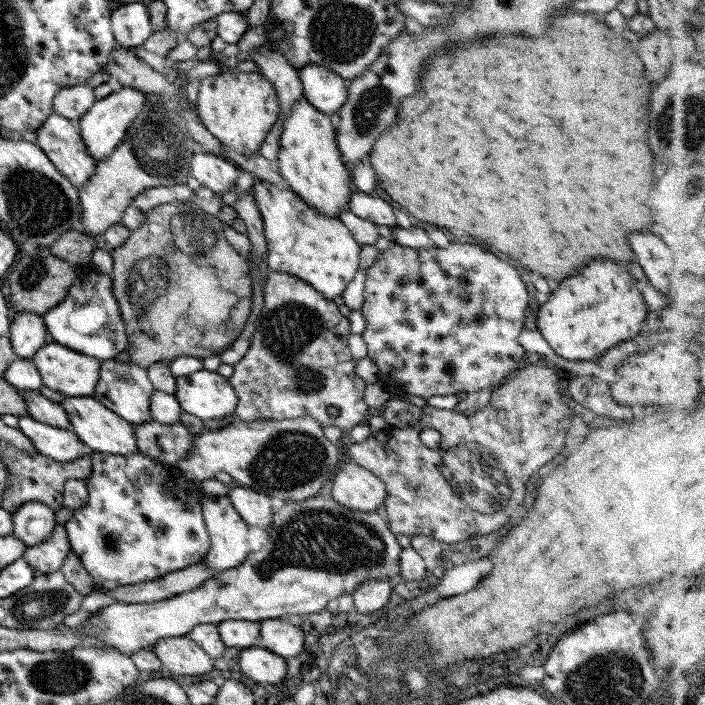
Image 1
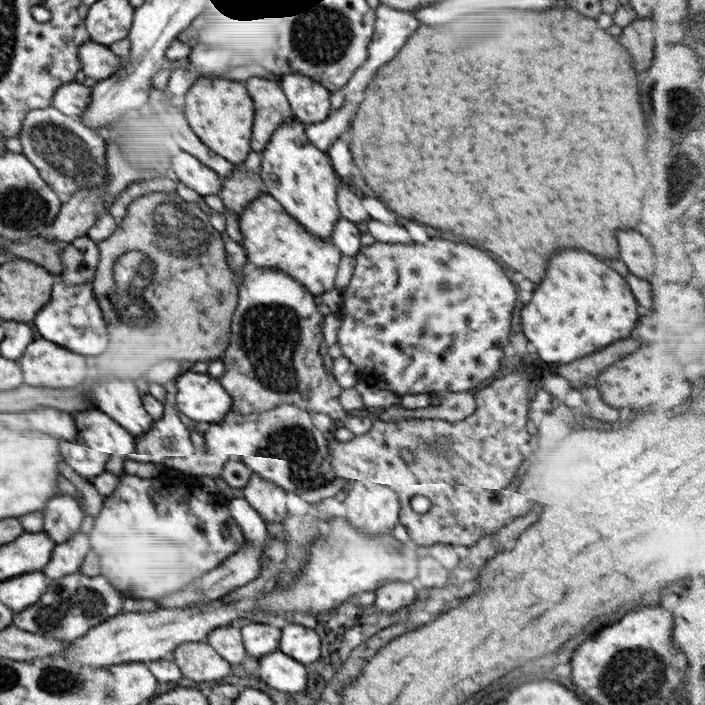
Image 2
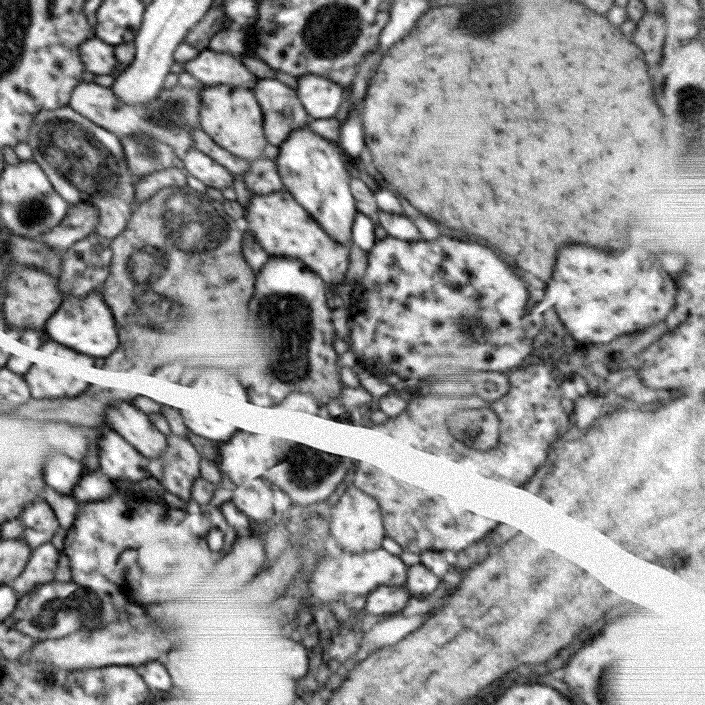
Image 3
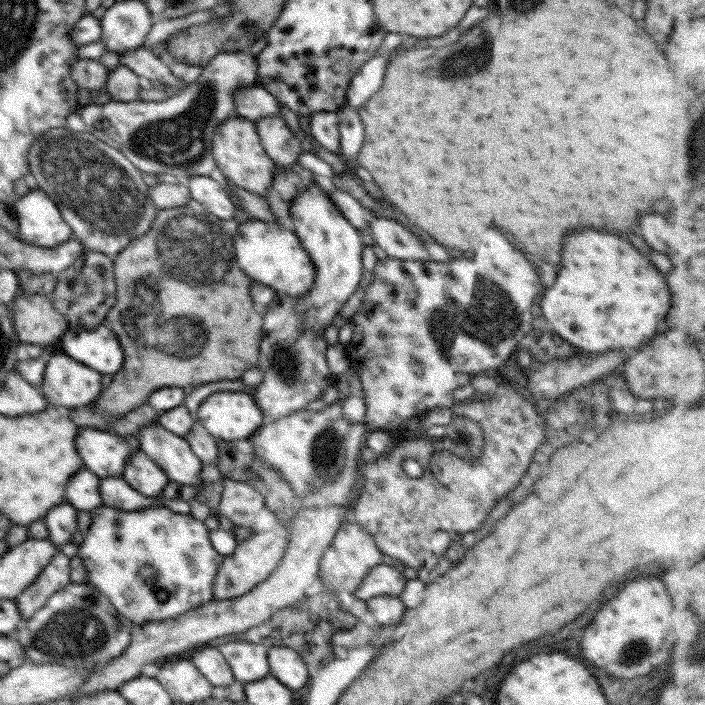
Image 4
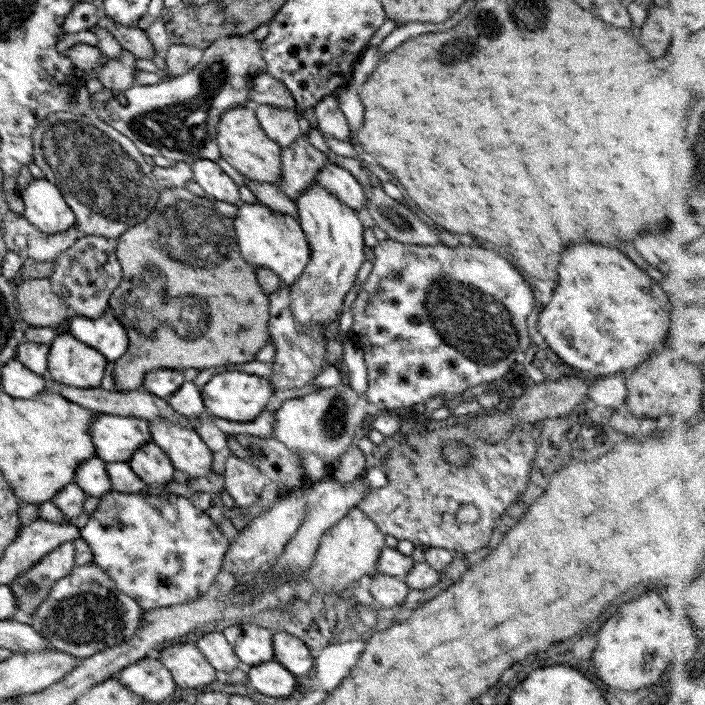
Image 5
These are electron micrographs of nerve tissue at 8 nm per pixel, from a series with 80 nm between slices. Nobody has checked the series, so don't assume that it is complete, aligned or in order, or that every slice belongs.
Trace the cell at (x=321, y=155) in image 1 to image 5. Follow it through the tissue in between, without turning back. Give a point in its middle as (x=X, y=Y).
(x=335, y=237)

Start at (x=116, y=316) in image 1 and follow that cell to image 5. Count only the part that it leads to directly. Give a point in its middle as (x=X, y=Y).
(x=106, y=334)

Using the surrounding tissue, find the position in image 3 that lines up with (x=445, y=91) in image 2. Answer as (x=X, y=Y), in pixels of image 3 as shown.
(x=461, y=76)

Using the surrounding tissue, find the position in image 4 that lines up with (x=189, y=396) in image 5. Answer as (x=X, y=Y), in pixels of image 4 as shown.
(x=186, y=413)

